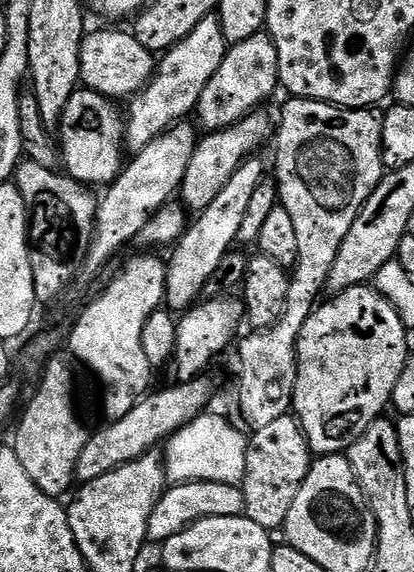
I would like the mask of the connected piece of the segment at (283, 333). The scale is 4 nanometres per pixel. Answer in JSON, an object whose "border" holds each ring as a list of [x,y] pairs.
{"border":[[[290,97],[287,102],[282,109],[282,122],[279,125],[277,122],[276,136],[272,141],[275,173],[273,176],[278,186],[278,200],[288,211],[296,230],[298,258],[292,270],[288,297],[284,299],[284,309],[276,323],[261,331],[247,332],[247,337],[239,336],[233,350],[234,397],[238,400],[239,415],[250,427],[264,425],[267,421],[280,419],[291,412],[291,394],[287,390],[285,393],[282,388],[285,385],[287,388],[293,380],[298,336],[304,323],[319,304],[318,292],[323,292],[326,278],[332,271],[332,263],[336,263],[336,251],[340,251],[340,243],[344,243],[344,235],[352,231],[356,215],[364,207],[372,191],[376,191],[384,176],[381,147],[383,118],[373,108],[341,109],[338,105],[309,101],[303,97]]]}

